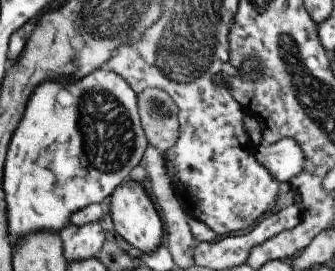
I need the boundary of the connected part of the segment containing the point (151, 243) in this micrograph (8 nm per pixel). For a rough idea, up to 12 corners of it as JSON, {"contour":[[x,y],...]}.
{"contour":[[128,179],[107,206],[119,233],[151,253],[164,224],[142,182]]}

